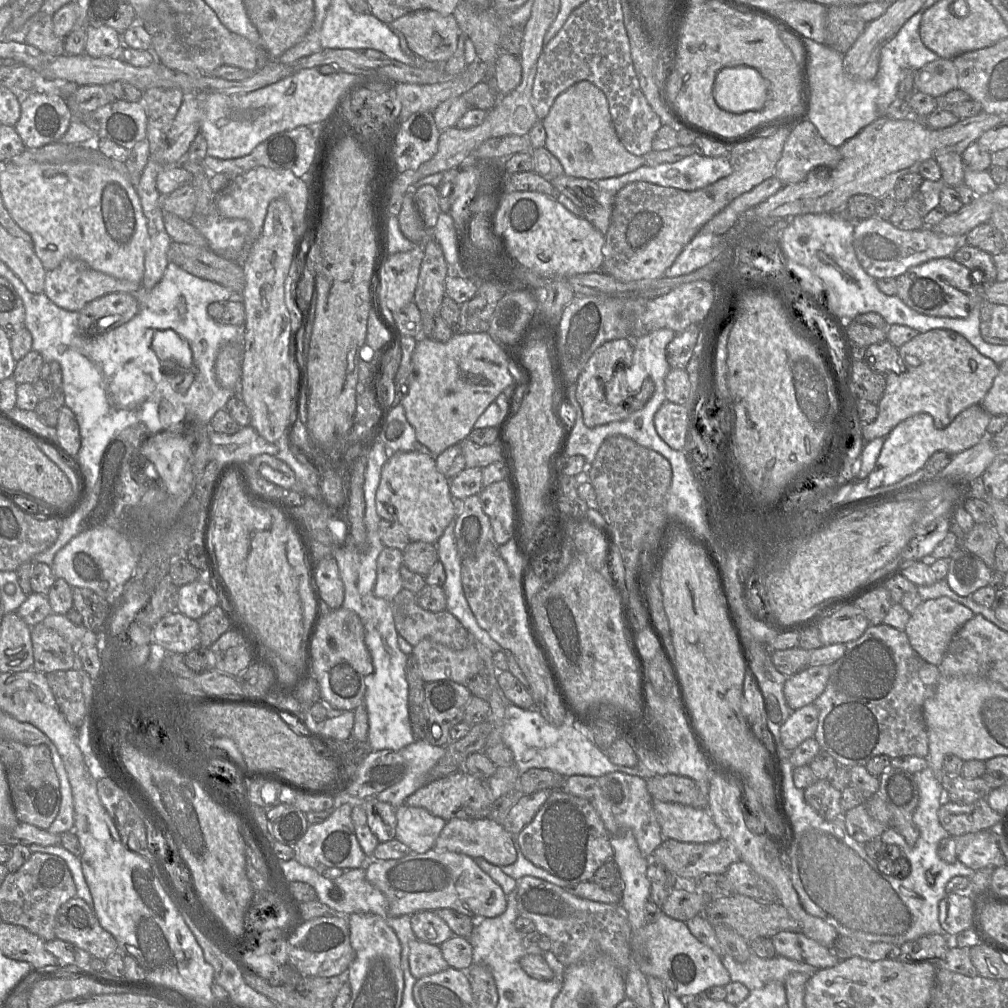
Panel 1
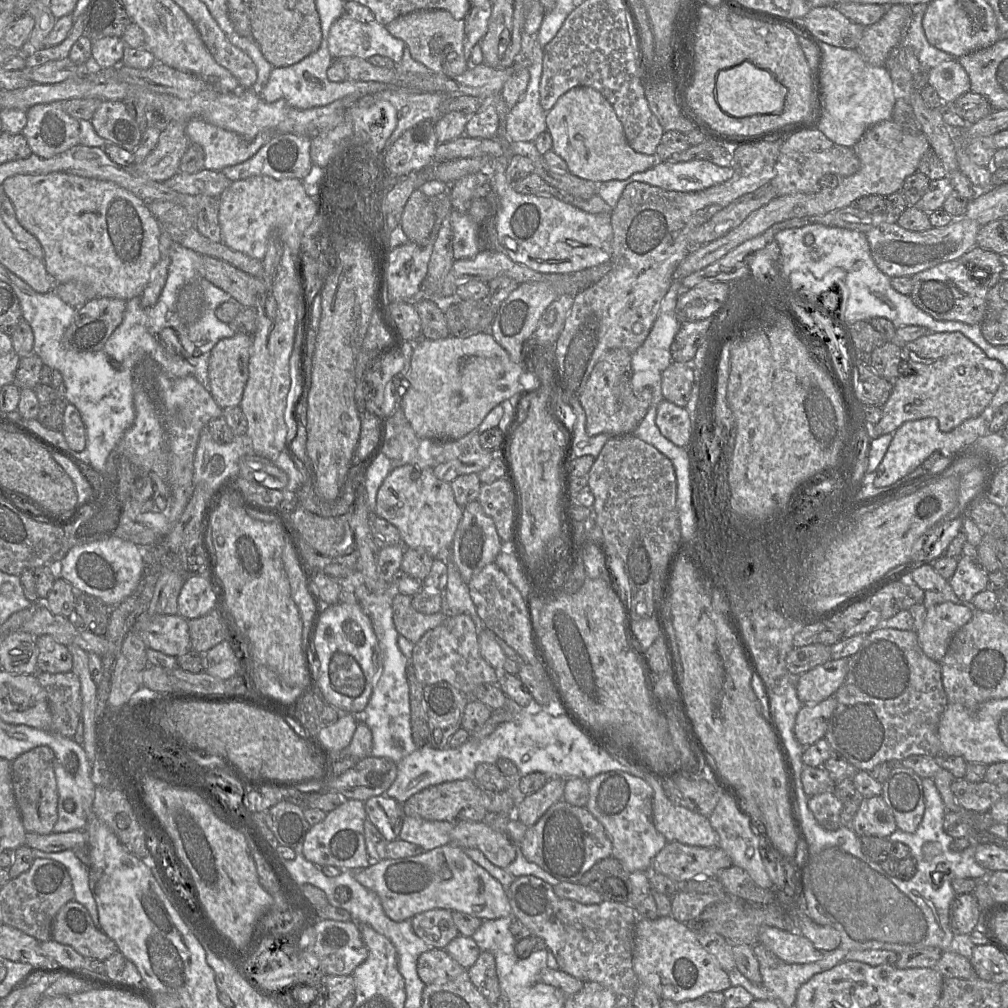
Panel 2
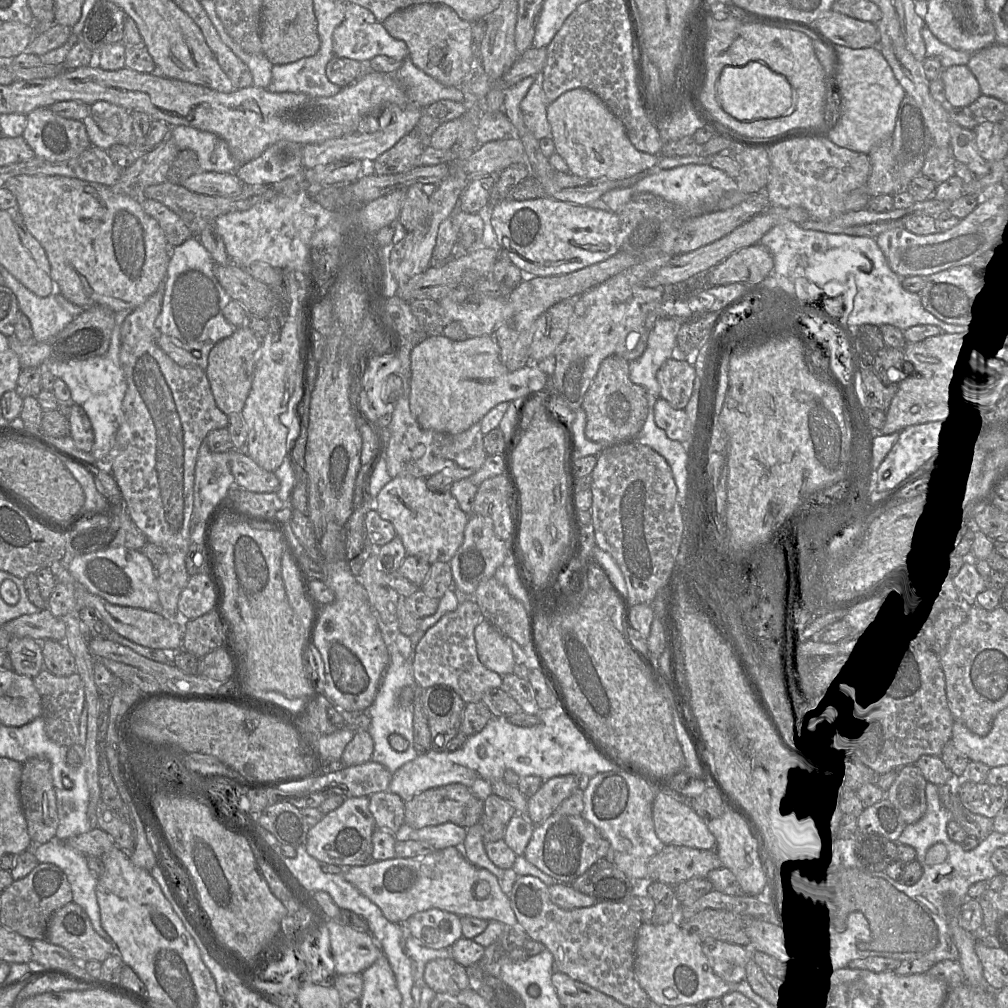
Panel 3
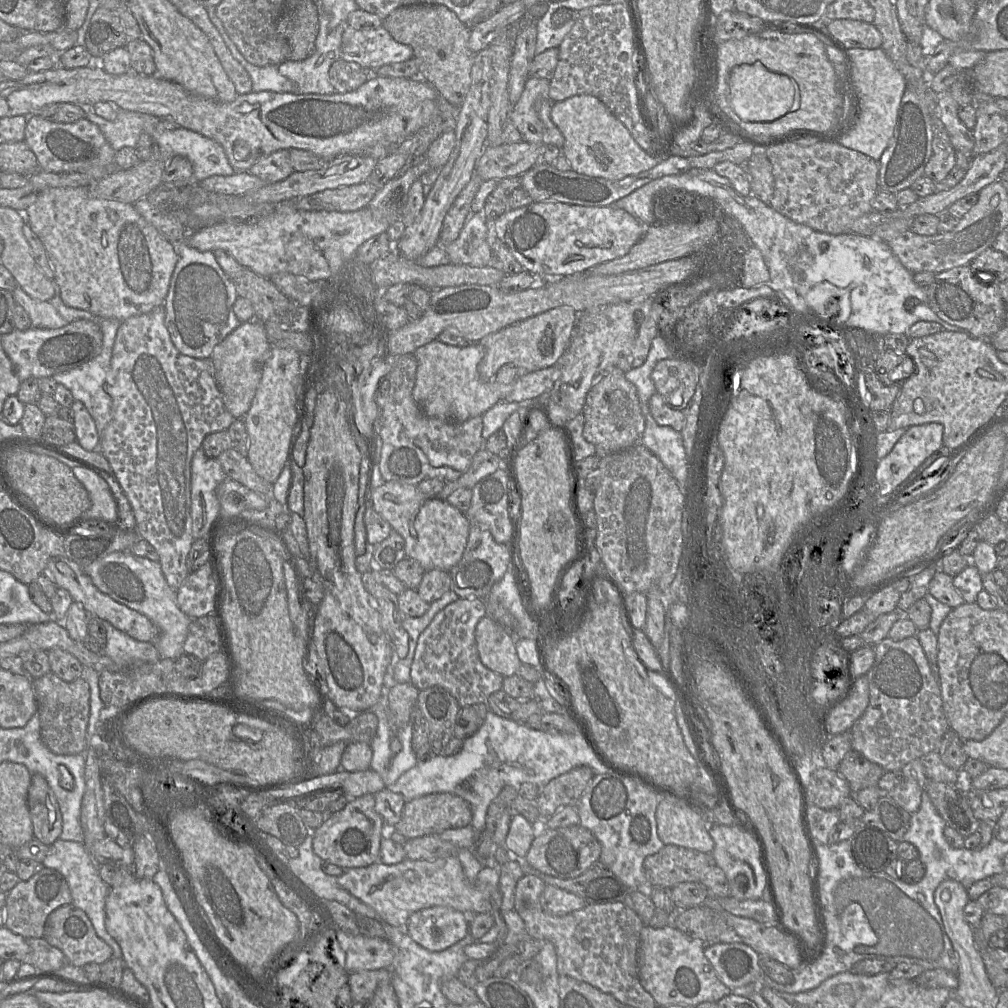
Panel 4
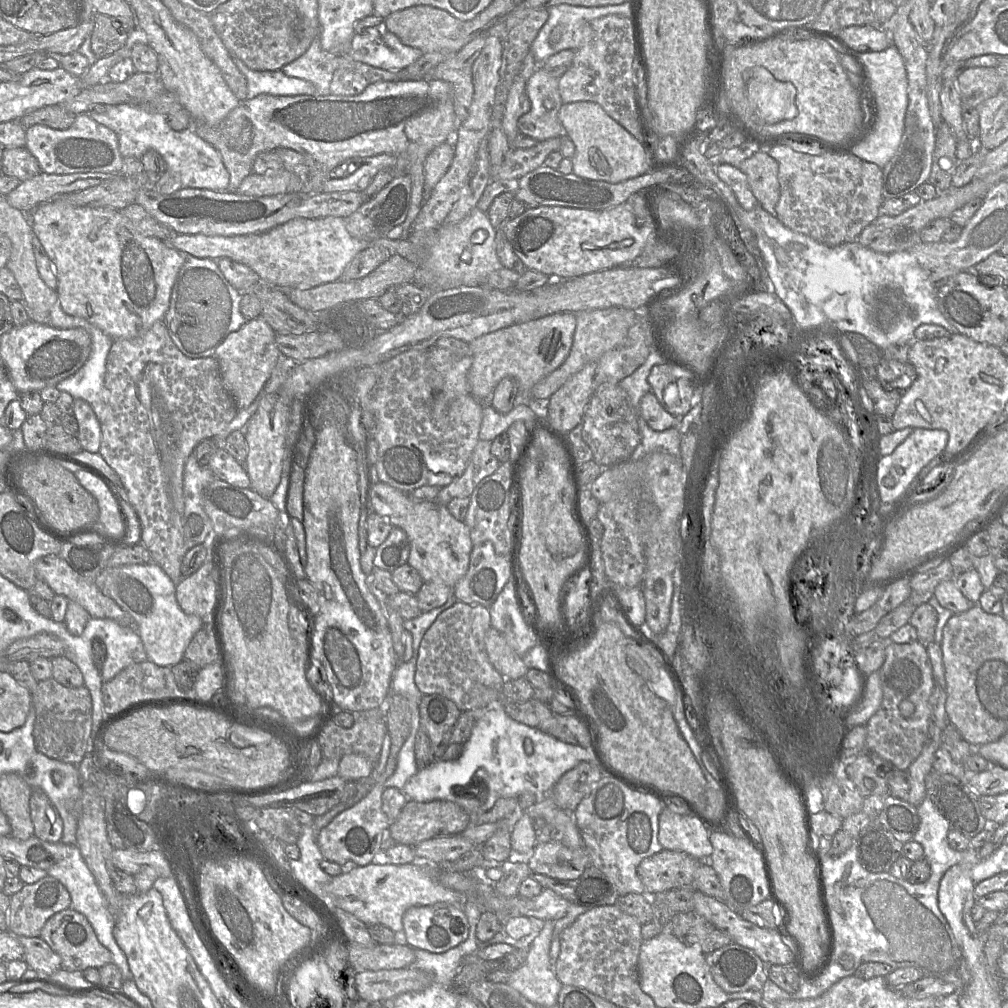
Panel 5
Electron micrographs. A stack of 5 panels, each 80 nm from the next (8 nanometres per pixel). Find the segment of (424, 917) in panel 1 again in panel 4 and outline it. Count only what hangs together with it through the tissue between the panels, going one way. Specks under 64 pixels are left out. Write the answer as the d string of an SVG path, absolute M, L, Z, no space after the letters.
M433 906L414 912L407 921L407 933L429 951L442 951L468 934L464 913L445 906Z

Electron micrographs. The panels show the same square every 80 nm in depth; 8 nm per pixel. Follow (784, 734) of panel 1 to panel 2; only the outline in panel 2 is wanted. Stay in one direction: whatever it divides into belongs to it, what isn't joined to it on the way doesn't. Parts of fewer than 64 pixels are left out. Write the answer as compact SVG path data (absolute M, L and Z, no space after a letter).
M831 696L815 706L801 708L795 721L794 734L802 747L809 747L824 738L836 706L837 701Z

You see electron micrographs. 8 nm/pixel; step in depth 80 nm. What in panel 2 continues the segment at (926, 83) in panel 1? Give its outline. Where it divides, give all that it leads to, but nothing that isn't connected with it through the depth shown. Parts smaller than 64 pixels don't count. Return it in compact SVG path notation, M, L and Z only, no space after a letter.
M952 59L928 70L927 84L935 88L945 103L953 103L970 91L971 82L958 59Z

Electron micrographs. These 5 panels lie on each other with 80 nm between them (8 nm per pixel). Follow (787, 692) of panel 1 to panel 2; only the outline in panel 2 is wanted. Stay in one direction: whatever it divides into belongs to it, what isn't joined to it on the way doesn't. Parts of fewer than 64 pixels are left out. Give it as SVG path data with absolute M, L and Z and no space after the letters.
M848 659L829 660L796 678L796 692L803 706L815 706L834 696L847 675Z

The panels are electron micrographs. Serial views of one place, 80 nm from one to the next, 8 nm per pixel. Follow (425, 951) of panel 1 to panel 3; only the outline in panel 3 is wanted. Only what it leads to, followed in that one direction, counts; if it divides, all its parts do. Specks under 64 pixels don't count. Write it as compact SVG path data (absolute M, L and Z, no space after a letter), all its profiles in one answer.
M438 958L428 962L424 970L424 980L436 993L455 995L474 987L466 968L453 958Z

